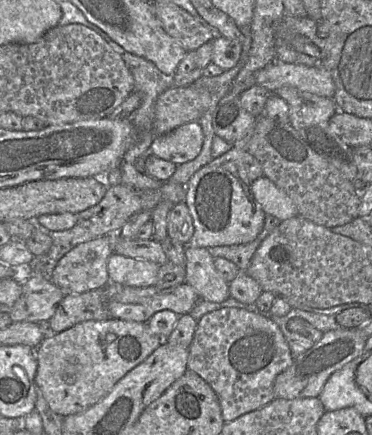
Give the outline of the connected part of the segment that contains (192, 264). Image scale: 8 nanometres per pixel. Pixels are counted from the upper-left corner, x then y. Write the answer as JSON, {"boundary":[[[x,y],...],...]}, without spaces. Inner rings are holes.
{"boundary":[[[187,245],[185,255],[185,282],[193,287],[200,298],[223,302],[230,298],[229,283],[214,266],[215,258],[208,248]]]}

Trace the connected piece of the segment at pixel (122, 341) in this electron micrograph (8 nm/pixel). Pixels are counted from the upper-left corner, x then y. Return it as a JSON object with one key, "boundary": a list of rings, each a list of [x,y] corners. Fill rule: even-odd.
{"boundary":[[[113,317],[83,321],[64,331],[49,333],[35,349],[36,388],[57,415],[66,417],[81,413],[106,396],[127,372],[144,361],[162,342],[164,339],[152,333],[146,323]]]}

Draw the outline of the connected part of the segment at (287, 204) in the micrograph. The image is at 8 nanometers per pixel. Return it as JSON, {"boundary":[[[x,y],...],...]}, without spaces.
{"boundary":[[[261,177],[251,183],[252,194],[266,215],[271,215],[281,222],[298,216],[298,211],[285,191],[273,181]]]}

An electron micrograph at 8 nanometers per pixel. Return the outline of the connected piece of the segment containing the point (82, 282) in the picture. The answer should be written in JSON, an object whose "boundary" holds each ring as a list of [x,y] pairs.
{"boundary":[[[114,236],[80,243],[59,260],[49,279],[64,295],[103,288],[109,283],[107,261],[113,247]]]}

